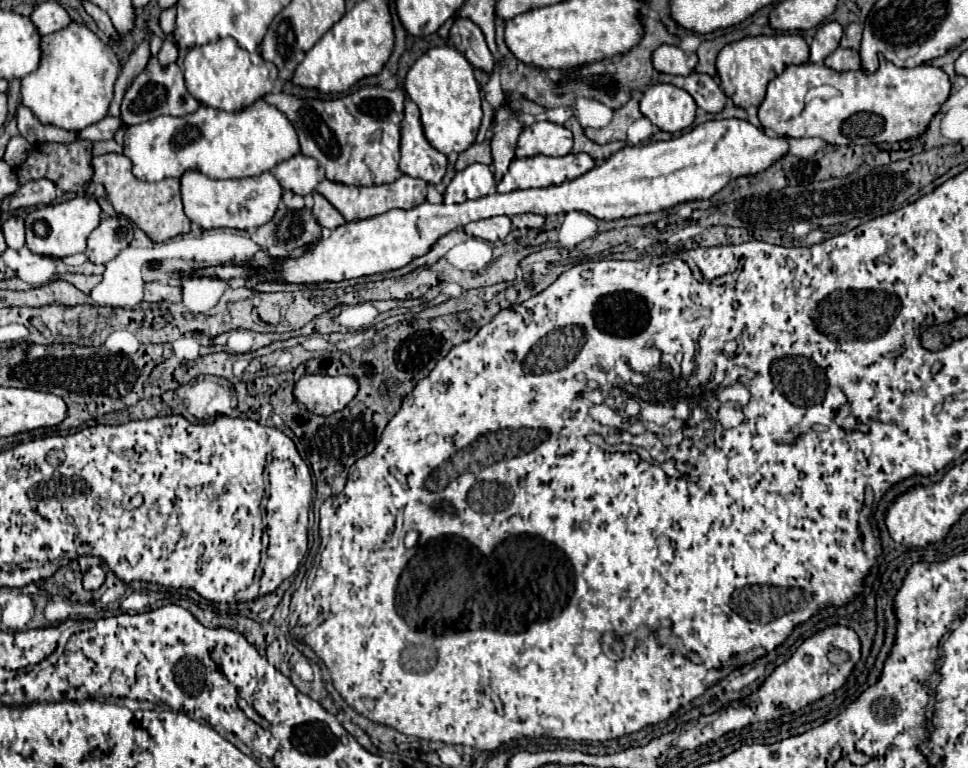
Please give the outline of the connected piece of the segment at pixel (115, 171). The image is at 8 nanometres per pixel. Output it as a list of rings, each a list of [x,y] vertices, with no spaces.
[[[106,153],[92,159],[94,181],[106,187],[106,197],[118,215],[126,215],[132,219],[152,241],[168,241],[176,235],[190,233],[192,221],[184,213],[182,197],[180,197],[180,179],[162,179],[158,183],[140,181],[132,175],[132,163],[126,155]]]

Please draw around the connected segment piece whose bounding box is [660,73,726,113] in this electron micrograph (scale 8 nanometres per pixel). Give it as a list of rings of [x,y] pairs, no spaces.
[[[690,73],[686,77],[682,75],[660,75],[662,83],[672,83],[684,91],[688,91],[696,105],[702,107],[708,113],[718,113],[724,109],[726,103],[726,95],[722,93],[722,89],[714,83],[714,79],[710,75],[704,73]]]

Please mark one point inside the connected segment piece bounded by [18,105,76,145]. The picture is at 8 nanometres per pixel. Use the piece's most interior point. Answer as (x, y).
(30, 128)

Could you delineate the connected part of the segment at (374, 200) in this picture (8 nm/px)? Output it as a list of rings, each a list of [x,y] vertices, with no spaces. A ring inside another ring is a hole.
[[[402,175],[392,185],[388,183],[388,185],[372,185],[372,187],[350,187],[350,185],[342,185],[342,183],[334,183],[334,181],[324,179],[318,185],[318,193],[324,195],[344,215],[346,221],[352,221],[352,219],[368,219],[368,217],[386,213],[390,209],[410,209],[410,207],[416,207],[416,205],[426,201],[428,183],[422,181],[422,179],[408,177],[408,175]]]

